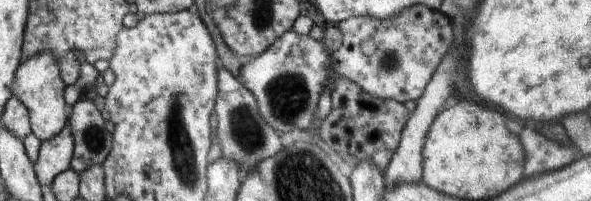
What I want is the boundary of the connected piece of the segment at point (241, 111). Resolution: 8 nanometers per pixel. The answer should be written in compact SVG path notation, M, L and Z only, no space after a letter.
M219 58L218 97L215 101L216 137L219 141L221 158L233 163L238 168L239 178L244 180L253 174L269 156L278 155L283 150L281 134L266 123L259 112L257 101L250 90L242 82L234 78L223 66Z

